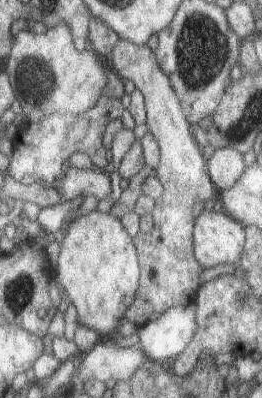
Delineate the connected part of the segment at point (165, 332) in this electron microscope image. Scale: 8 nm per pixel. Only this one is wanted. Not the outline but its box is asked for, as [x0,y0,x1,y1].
[136,304,196,362]

